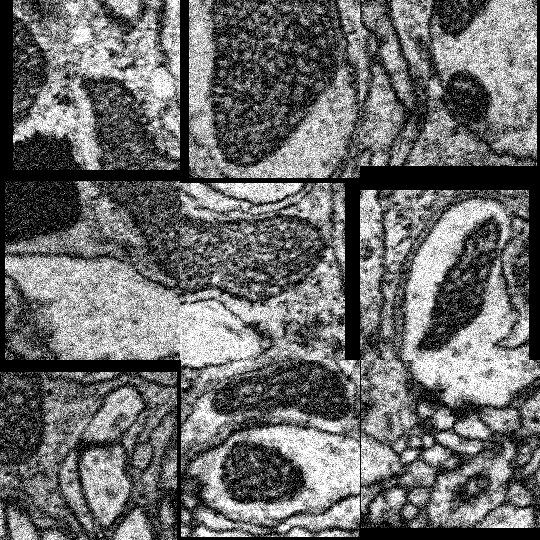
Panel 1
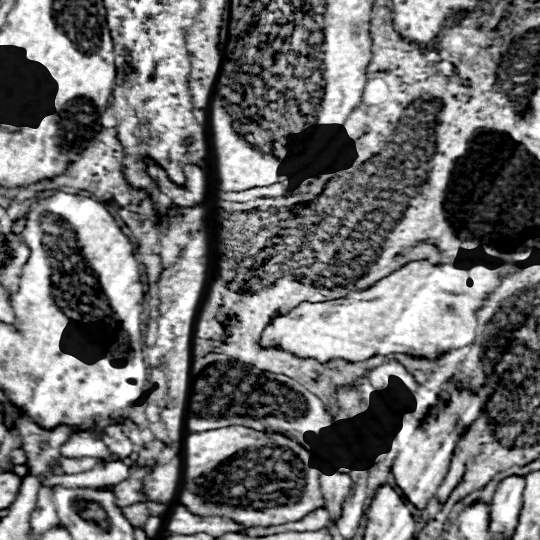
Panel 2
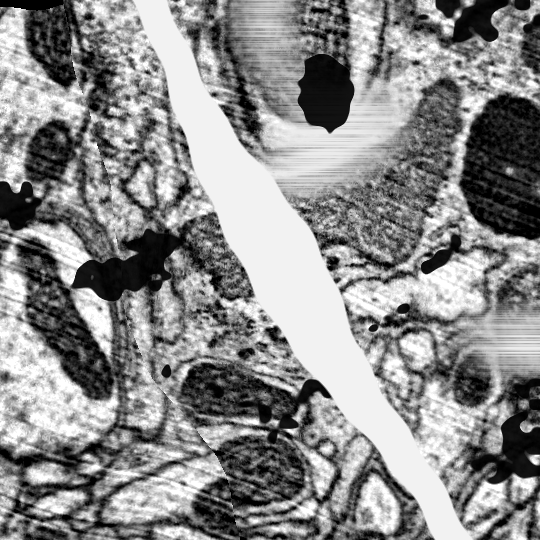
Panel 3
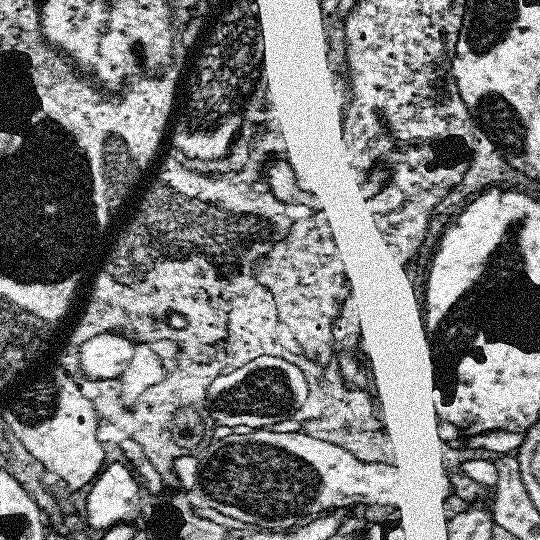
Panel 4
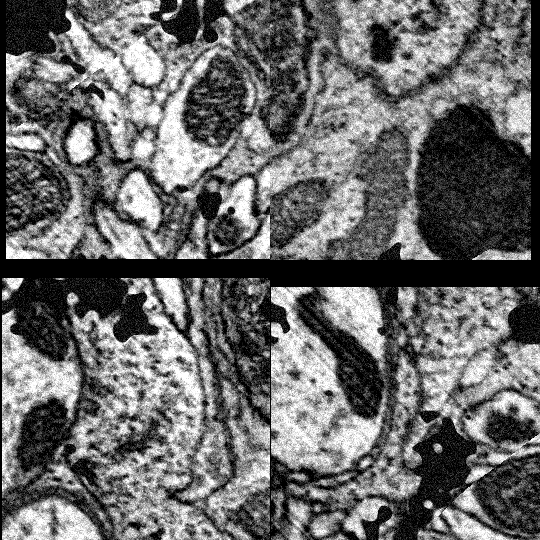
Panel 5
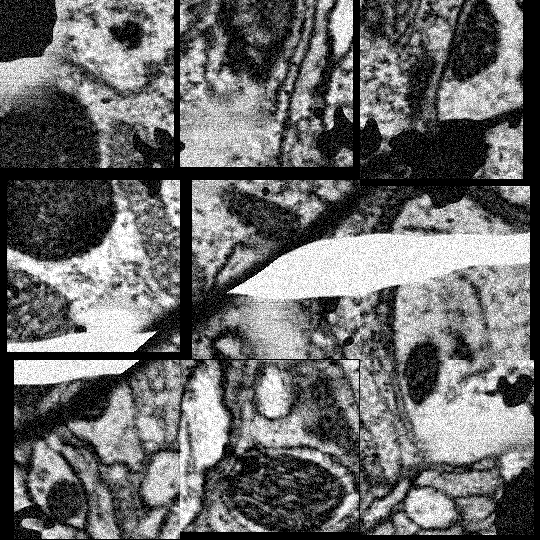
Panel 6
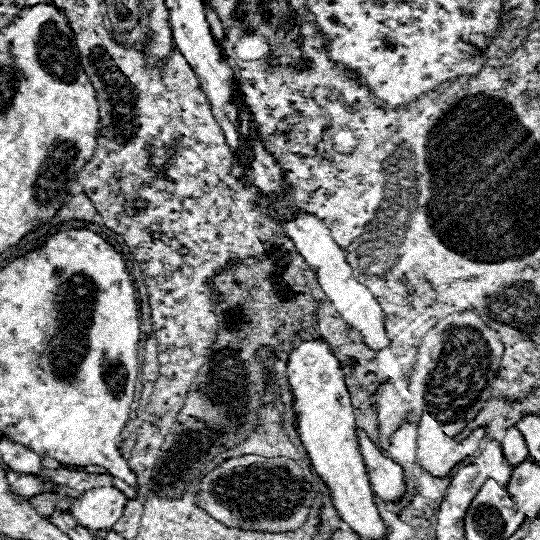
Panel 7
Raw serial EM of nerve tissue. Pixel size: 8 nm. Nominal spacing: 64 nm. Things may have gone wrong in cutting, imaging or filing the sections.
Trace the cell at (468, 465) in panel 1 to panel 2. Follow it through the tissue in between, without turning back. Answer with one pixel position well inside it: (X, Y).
(95, 522)

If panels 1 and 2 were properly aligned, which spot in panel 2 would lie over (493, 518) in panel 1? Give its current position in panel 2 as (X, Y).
(64, 533)

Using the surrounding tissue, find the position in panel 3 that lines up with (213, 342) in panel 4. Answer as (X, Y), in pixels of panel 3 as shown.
(274, 349)

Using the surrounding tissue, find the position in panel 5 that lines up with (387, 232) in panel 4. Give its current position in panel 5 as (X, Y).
(148, 531)

